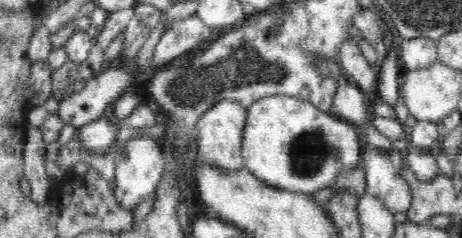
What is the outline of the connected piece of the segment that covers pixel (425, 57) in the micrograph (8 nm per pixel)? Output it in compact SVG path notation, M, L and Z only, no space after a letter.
M425 37L404 40L401 43L401 53L403 54L401 58L405 62L405 71L427 69L438 62L436 43Z

